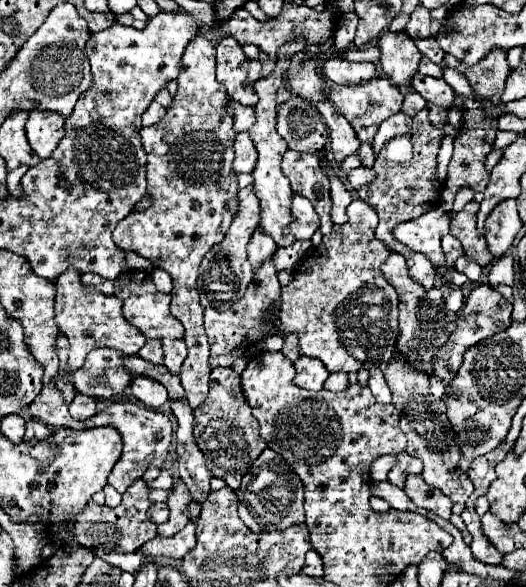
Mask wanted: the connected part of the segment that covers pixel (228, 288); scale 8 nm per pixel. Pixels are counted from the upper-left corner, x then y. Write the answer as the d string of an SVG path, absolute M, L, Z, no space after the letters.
M252 185L244 187L238 191L238 199L240 199L240 207L236 217L232 219L232 225L228 229L228 233L224 235L224 239L214 245L202 259L200 263L200 277L198 277L198 291L200 291L200 303L204 307L214 307L214 309L228 309L232 307L244 293L246 285L252 281L252 267L248 263L246 257L246 243L250 241L252 233L256 231L258 223L260 223L260 199L256 197Z

